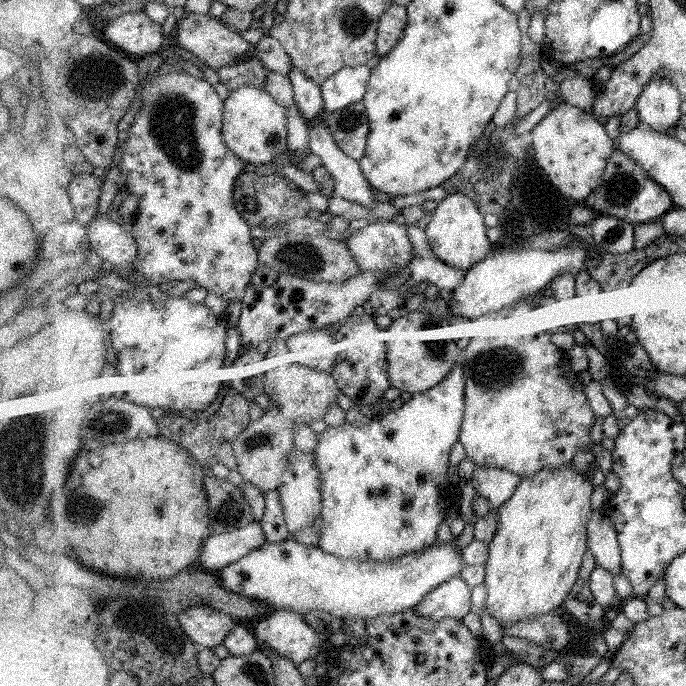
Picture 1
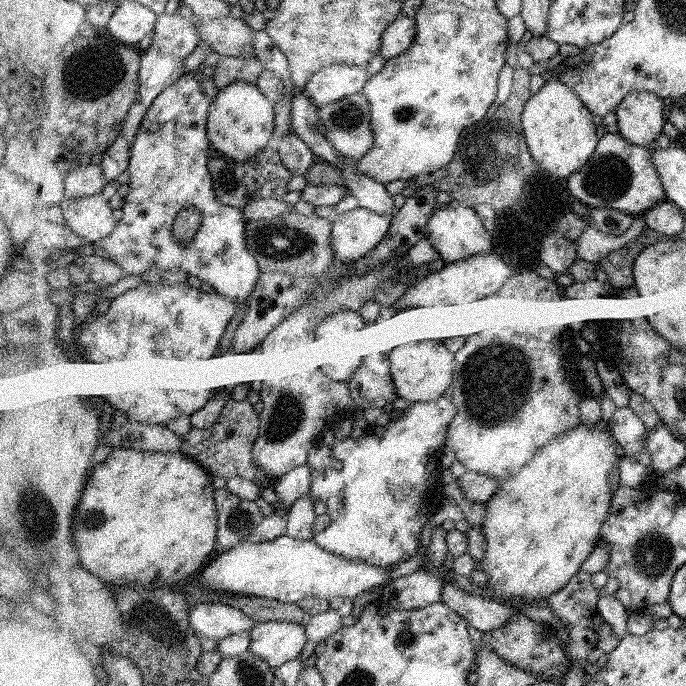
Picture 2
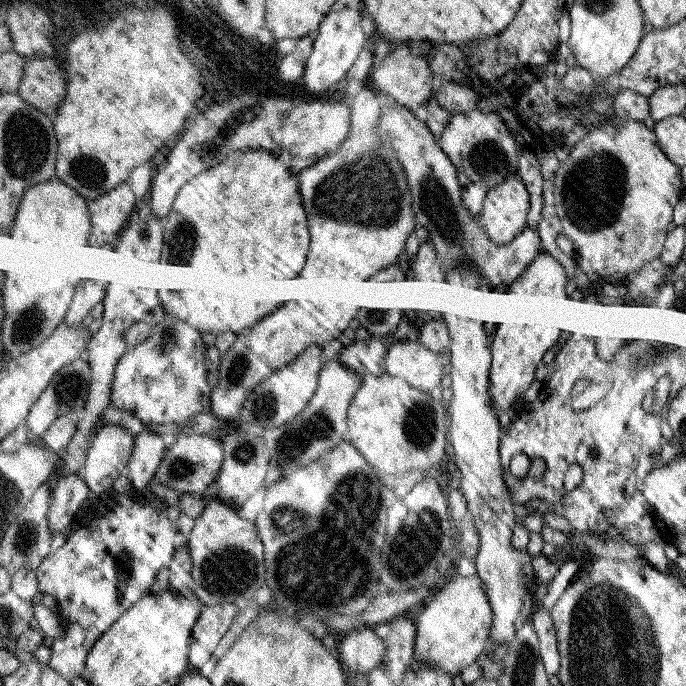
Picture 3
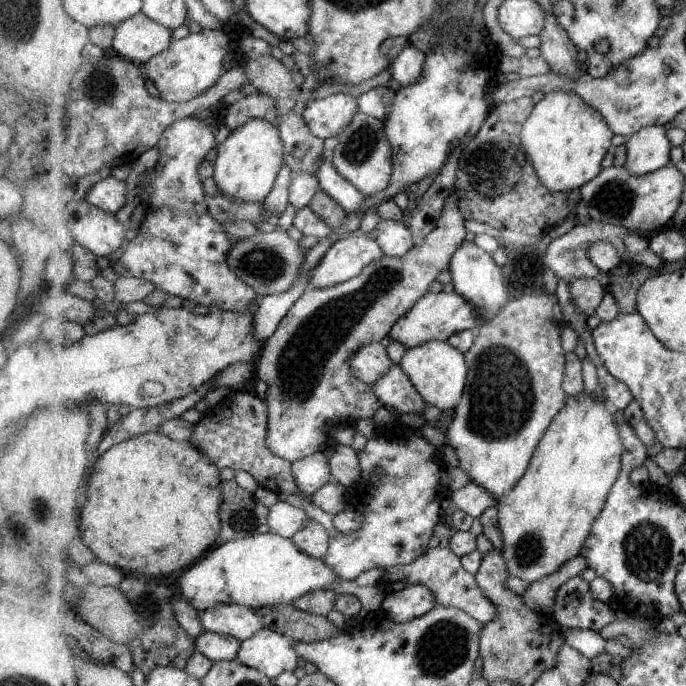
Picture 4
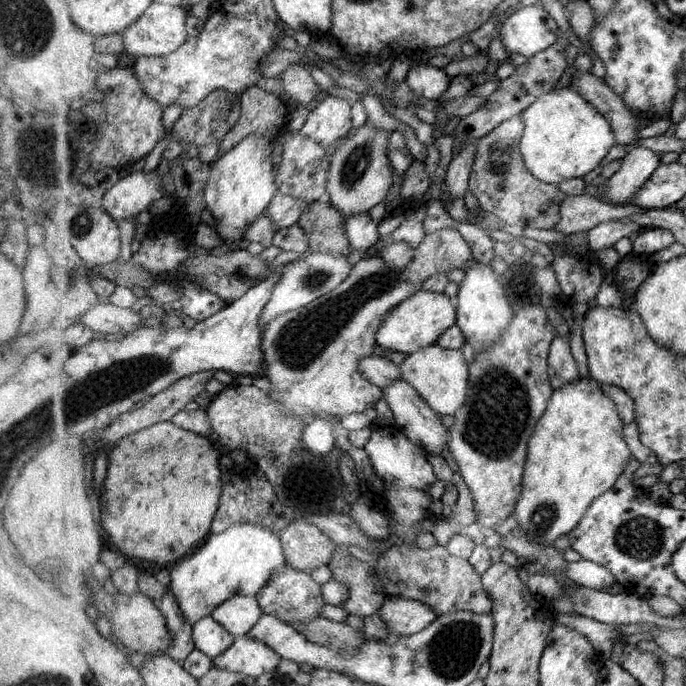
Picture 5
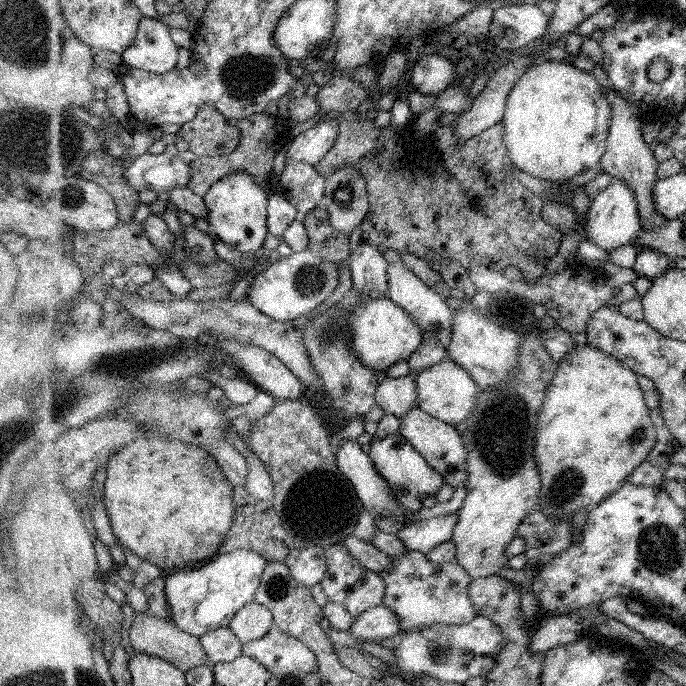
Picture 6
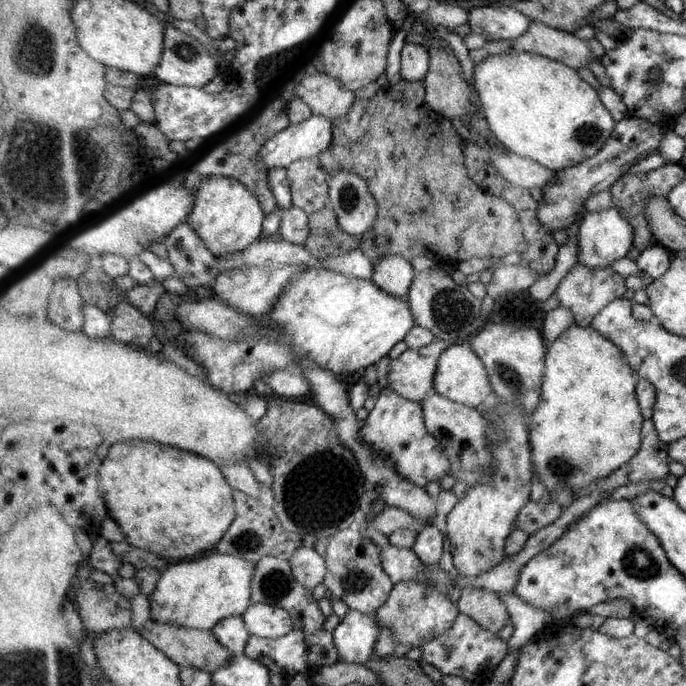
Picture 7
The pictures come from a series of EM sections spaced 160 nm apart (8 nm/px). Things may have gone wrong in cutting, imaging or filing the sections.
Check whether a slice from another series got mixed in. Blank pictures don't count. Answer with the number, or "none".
3

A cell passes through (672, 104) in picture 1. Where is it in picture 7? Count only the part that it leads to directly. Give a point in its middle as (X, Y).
(608, 236)

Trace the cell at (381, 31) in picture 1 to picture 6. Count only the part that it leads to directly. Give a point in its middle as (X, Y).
(433, 74)

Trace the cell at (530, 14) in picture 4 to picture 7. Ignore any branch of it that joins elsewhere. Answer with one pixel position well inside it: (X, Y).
(502, 22)

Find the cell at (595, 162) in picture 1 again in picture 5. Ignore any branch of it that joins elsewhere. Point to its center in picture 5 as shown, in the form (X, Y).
(567, 138)

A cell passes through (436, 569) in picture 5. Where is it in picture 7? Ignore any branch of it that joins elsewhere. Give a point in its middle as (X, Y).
(418, 610)

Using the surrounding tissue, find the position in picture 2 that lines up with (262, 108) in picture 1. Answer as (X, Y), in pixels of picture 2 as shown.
(247, 90)

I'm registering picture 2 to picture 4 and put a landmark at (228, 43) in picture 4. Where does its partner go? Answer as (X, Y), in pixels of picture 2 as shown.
(212, 19)

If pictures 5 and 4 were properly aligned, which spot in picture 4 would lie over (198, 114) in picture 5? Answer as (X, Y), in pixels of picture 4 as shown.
(192, 118)

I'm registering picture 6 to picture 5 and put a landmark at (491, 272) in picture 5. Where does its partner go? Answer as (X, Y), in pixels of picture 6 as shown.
(475, 285)

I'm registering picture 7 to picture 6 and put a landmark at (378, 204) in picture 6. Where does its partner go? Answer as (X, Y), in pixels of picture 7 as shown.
(383, 191)

